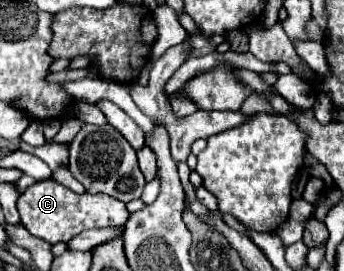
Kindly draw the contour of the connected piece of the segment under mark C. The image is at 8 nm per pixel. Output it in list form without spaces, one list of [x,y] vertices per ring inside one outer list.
[[[52,178],[36,182],[18,198],[18,212],[24,226],[38,238],[46,240],[48,244],[68,242],[76,234],[88,228],[106,228],[106,226],[124,226],[128,220],[128,210],[124,202],[106,196],[106,194],[76,194],[66,186],[54,182]]]

